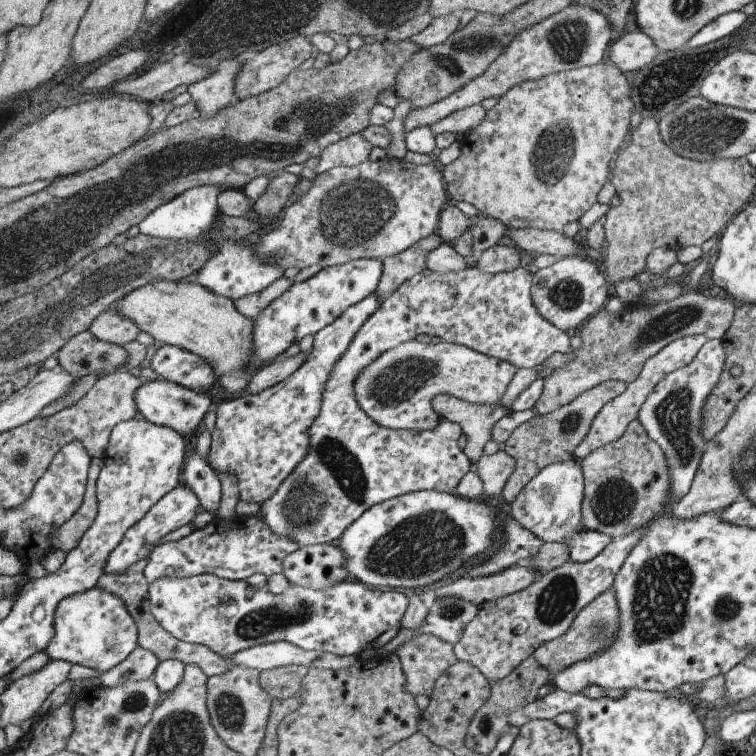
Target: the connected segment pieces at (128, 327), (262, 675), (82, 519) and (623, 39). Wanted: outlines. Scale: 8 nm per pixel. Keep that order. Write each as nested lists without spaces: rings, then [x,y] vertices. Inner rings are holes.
[[[110,309],[102,311],[87,330],[97,339],[120,346],[136,340],[140,333],[135,322]]]
[[[302,665],[266,669],[259,671],[259,683],[272,699],[287,699],[300,690],[300,682],[308,670],[309,667]]]
[[[91,459],[82,504],[76,510],[76,514],[59,526],[56,534],[52,534],[54,548],[64,550],[64,552],[73,550],[80,543],[88,527],[96,520],[96,516],[98,516],[96,485],[104,463],[104,459]]]
[[[636,28],[616,38],[609,51],[609,58],[623,73],[630,75],[648,66],[659,53],[653,38]]]

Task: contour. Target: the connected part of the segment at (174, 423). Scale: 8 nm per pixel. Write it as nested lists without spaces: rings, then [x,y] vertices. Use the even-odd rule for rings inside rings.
[[[164,379],[147,380],[144,382],[136,390],[134,400],[136,400],[138,411],[148,422],[156,424],[156,426],[172,428],[184,440],[191,437],[192,434],[196,435],[200,433],[204,416],[210,410],[210,404],[212,404],[212,398],[209,392],[194,392],[194,390],[188,390],[188,388]]]

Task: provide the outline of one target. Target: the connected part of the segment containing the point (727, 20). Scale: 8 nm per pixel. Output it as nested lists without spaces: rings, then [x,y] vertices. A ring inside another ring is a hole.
[[[734,10],[726,12],[722,16],[718,16],[716,20],[712,20],[710,24],[706,24],[702,30],[699,30],[690,40],[686,47],[688,48],[700,48],[700,46],[706,46],[706,44],[712,44],[728,34],[732,34],[734,30],[738,30],[744,22],[746,22],[747,16],[741,10]]]

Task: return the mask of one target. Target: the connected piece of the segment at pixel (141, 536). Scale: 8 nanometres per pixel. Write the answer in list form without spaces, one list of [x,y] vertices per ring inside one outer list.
[[[178,484],[176,488],[173,488],[168,494],[165,494],[152,508],[148,511],[148,514],[144,515],[144,518],[140,519],[140,522],[136,522],[132,528],[126,530],[122,542],[118,544],[112,554],[108,556],[108,562],[104,566],[103,572],[106,574],[122,574],[124,570],[128,570],[128,566],[149,558],[151,555],[152,546],[158,544],[158,540],[162,540],[166,534],[182,528],[184,524],[188,524],[194,520],[198,510],[201,509],[200,500],[198,496],[184,484]]]

